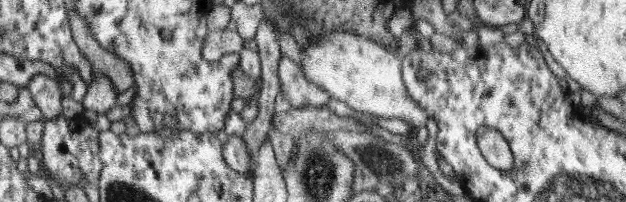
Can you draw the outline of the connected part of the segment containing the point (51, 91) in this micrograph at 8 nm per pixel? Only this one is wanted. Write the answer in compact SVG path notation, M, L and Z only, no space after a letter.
M36 74L30 80L27 89L35 105L40 107L43 117L52 120L62 115L63 107L61 103L63 97L54 79L46 75Z

